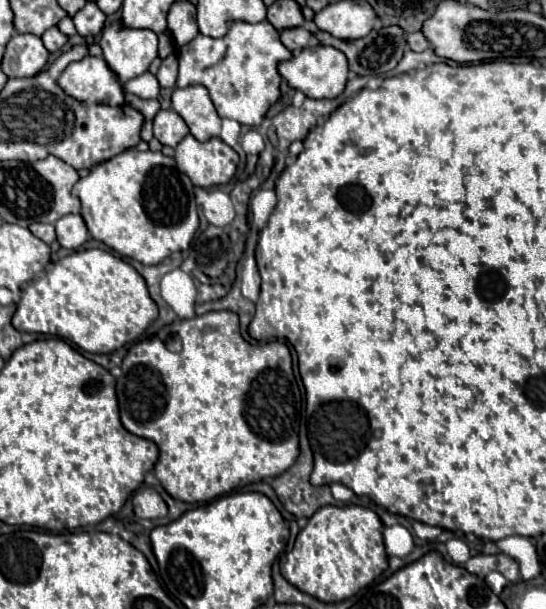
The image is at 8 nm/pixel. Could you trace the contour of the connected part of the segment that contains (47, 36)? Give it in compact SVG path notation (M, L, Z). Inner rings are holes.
M51 27L51 29L47 29L43 35L41 35L41 41L43 41L43 45L47 47L47 51L49 53L55 53L55 51L59 51L65 43L67 43L67 35L63 35L57 27Z

